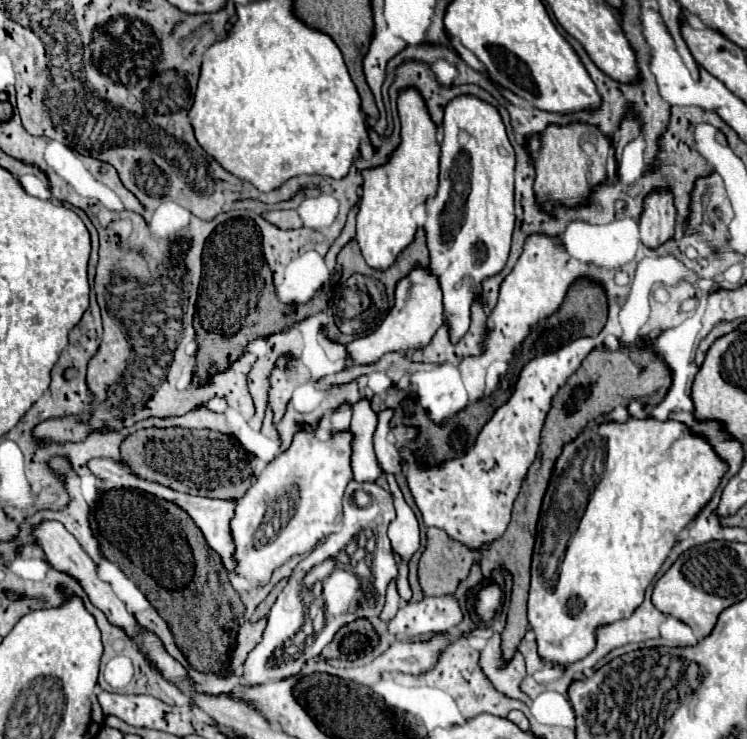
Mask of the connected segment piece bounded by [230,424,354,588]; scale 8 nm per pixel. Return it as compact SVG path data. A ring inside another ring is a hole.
M304 426L294 434L292 446L276 456L262 474L256 476L256 484L248 488L244 498L238 500L238 510L230 522L230 530L234 534L238 560L236 574L250 582L250 588L258 588L270 580L274 568L284 564L288 558L310 552L322 538L338 532L342 528L342 494L346 484L352 480L352 430L332 432L328 440L318 440L316 428Z

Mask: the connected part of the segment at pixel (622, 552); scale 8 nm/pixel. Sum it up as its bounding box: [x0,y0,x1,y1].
[528,416,728,666]

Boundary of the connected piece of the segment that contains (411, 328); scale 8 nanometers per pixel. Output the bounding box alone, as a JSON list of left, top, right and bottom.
[348,266,444,364]

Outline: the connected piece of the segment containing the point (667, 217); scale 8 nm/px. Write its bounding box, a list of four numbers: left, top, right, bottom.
[640,190,676,248]

